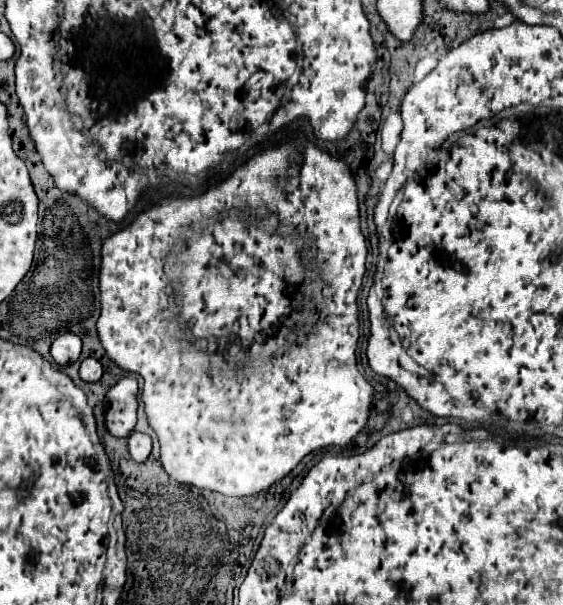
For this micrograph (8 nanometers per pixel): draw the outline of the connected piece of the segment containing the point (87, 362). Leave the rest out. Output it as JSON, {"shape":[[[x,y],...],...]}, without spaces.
{"shape":[[[92,356],[90,358],[84,358],[82,360],[82,366],[80,366],[80,376],[86,382],[100,380],[100,376],[102,376],[102,364],[96,358],[92,358]]]}

